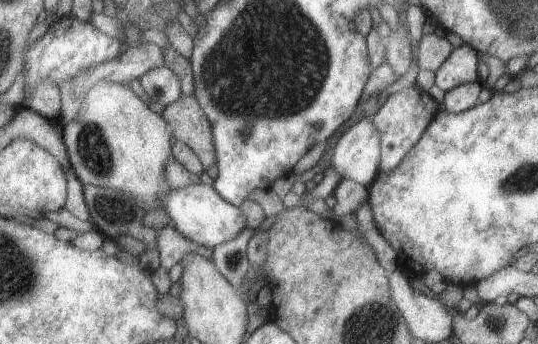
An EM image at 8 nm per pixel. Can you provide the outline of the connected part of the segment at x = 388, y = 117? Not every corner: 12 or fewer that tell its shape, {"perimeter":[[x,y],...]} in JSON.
{"perimeter":[[418,84],[389,90],[372,117],[379,171],[395,169],[435,119],[439,104]]}

